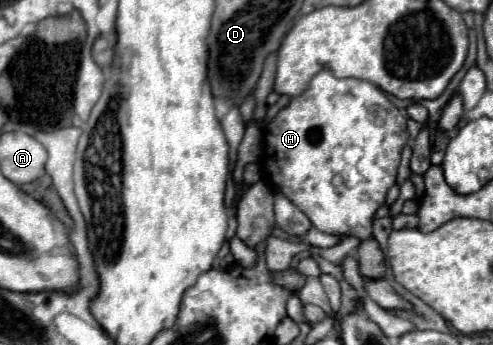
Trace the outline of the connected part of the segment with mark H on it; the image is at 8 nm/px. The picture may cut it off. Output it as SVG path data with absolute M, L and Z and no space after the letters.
M318 72L308 88L290 100L276 118L264 128L264 160L262 168L272 186L288 196L310 222L326 234L356 236L360 240L372 238L372 216L384 204L386 192L396 184L396 170L402 148L408 144L406 116L394 106L388 96L366 80L336 78L332 72Z

